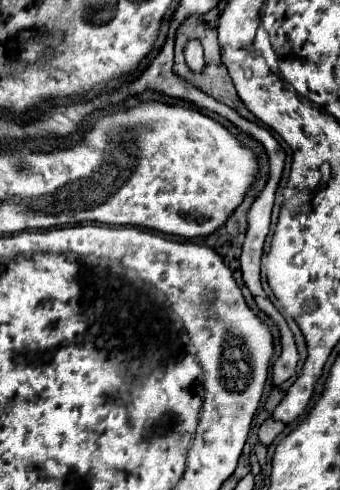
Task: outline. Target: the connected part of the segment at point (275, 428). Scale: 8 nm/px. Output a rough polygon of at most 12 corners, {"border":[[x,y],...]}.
{"border":[[273,418],[261,424],[259,440],[265,446],[273,442],[283,428],[283,422]]}

